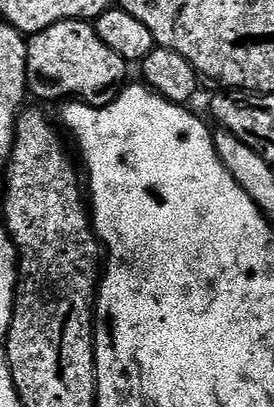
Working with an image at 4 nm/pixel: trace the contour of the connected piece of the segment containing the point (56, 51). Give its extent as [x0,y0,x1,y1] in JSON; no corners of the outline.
[27,20,129,106]

